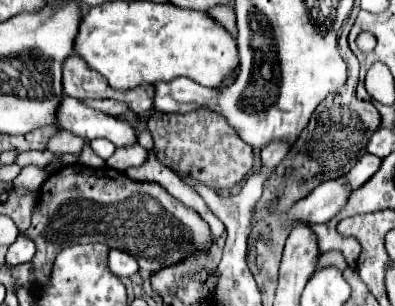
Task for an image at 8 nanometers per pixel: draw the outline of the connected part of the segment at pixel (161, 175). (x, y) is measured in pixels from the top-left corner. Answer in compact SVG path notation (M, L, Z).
M154 149L148 151L146 161L140 167L130 167L126 169L126 175L134 181L154 181L158 185L162 185L170 195L174 195L176 199L180 199L184 205L192 207L194 211L198 211L198 215L210 225L212 237L220 237L224 231L222 221L210 211L210 207L204 203L204 199L186 183L182 181L170 167L166 167L154 153Z

